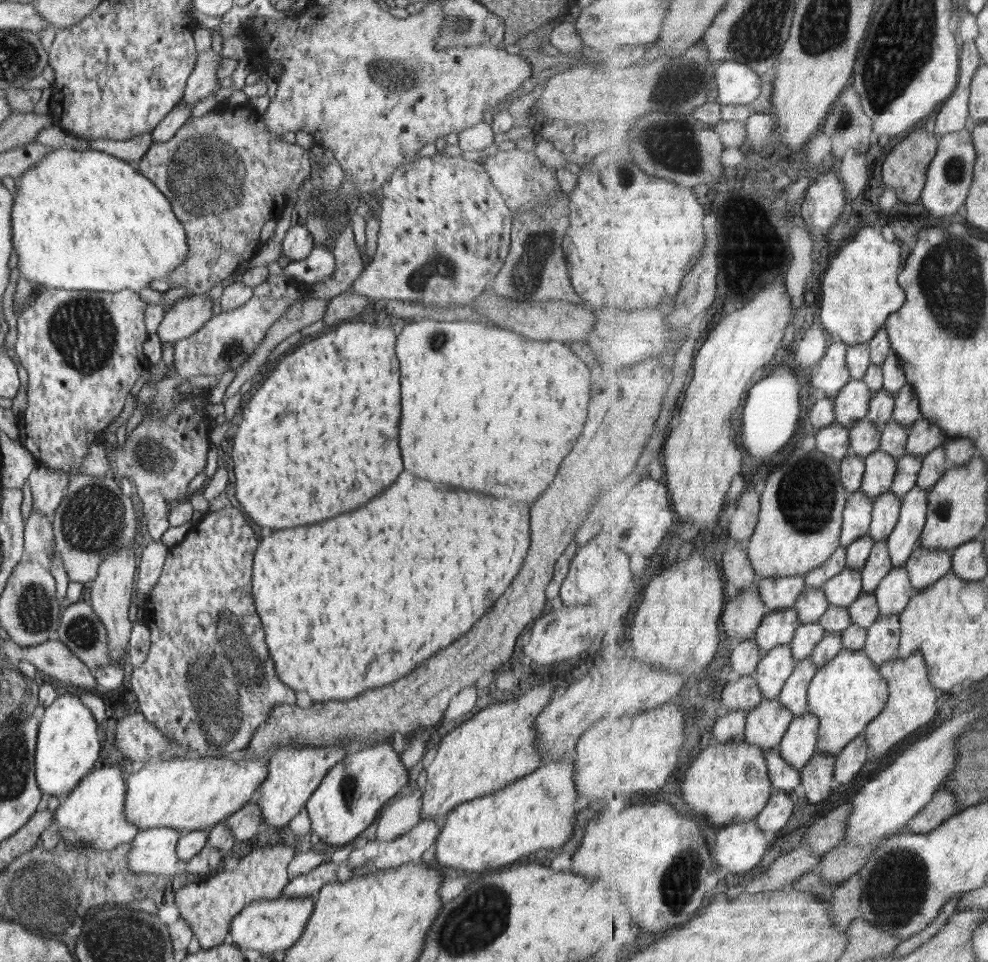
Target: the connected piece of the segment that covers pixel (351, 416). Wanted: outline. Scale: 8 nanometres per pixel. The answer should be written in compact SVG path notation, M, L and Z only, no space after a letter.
M358 321L342 323L323 336L311 339L299 346L291 354L277 359L272 373L256 391L246 407L242 410L240 430L232 442L232 470L236 474L236 500L244 506L246 514L258 524L268 528L294 528L300 524L312 524L326 520L330 516L338 516L342 512L350 512L356 506L368 502L372 496L380 494L386 486L390 486L396 476L402 472L402 456L398 448L398 422L400 422L400 372L398 357L395 353L397 336L392 326L376 326Z

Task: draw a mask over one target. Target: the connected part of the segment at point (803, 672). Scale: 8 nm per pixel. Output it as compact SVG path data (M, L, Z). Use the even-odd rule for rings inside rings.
M812 657L802 659L791 680L788 681L780 699L796 713L796 716L804 716L812 711L809 692L812 681L820 669L820 665Z

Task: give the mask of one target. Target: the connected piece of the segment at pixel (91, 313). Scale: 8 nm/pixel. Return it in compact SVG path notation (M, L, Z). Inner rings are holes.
M48 289L42 291L36 299L26 307L17 318L18 336L14 343L15 356L18 356L20 364L26 368L28 373L27 400L28 407L24 412L24 416L19 417L19 424L22 436L19 442L26 447L26 450L32 453L35 463L40 463L44 467L52 467L52 469L64 469L64 472L70 476L72 470L76 474L80 472L80 465L84 461L84 455L88 453L88 447L94 442L98 442L100 434L104 431L110 422L112 422L122 411L126 396L132 390L136 380L140 377L144 369L148 369L150 362L143 353L144 343L148 340L149 333L145 327L145 308L146 302L140 299L140 295L136 291L130 289L120 290L115 293L91 291L91 290L64 290L64 289Z

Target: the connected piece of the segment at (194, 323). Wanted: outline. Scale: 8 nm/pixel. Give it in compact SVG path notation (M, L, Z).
M210 293L204 295L189 294L166 309L157 334L161 342L182 340L192 336L205 322L213 318L214 301Z

